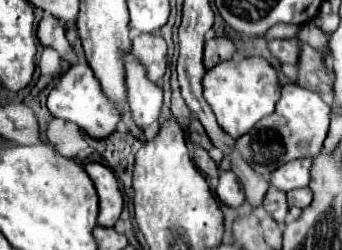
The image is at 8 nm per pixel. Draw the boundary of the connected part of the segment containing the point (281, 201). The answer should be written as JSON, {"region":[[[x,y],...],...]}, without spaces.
{"region":[[[274,186],[268,188],[266,192],[266,198],[264,198],[264,210],[278,222],[278,224],[284,224],[286,220],[286,214],[288,214],[288,204],[286,204],[286,194]]]}

